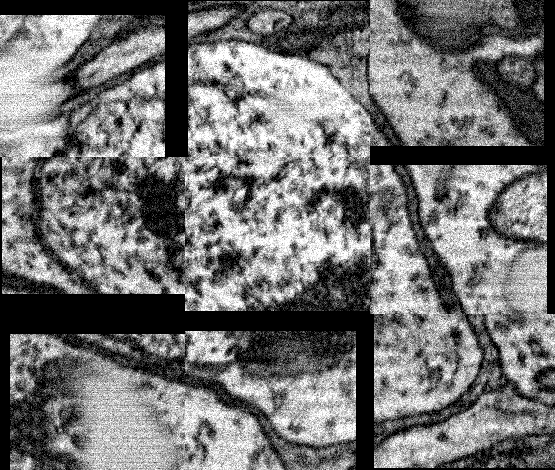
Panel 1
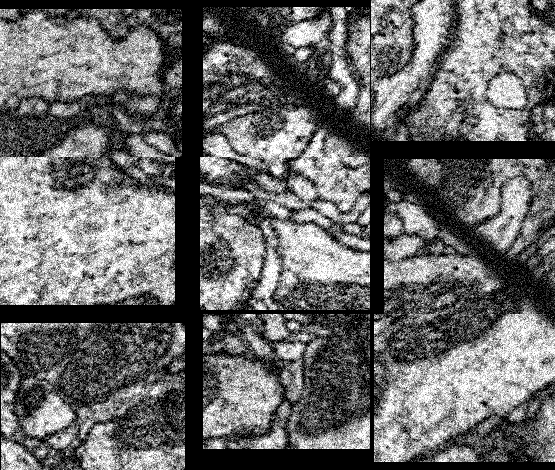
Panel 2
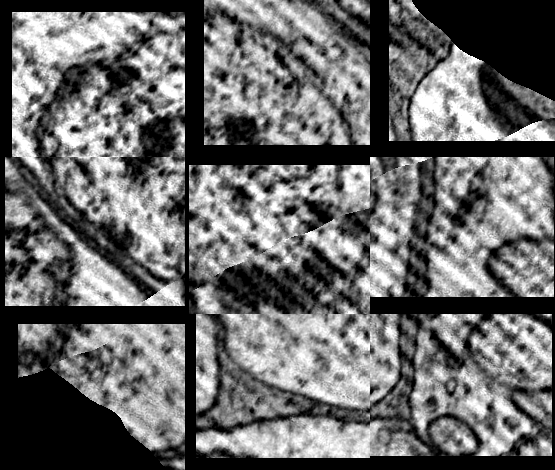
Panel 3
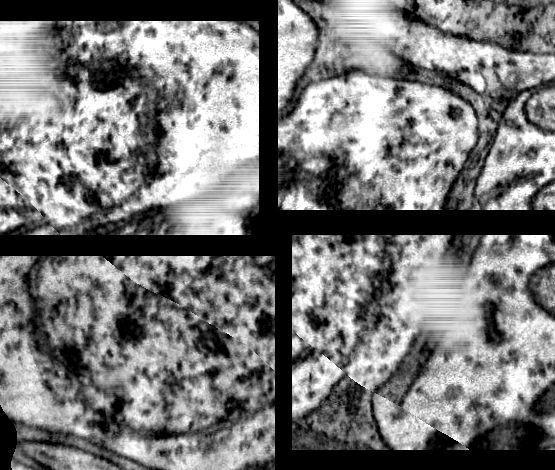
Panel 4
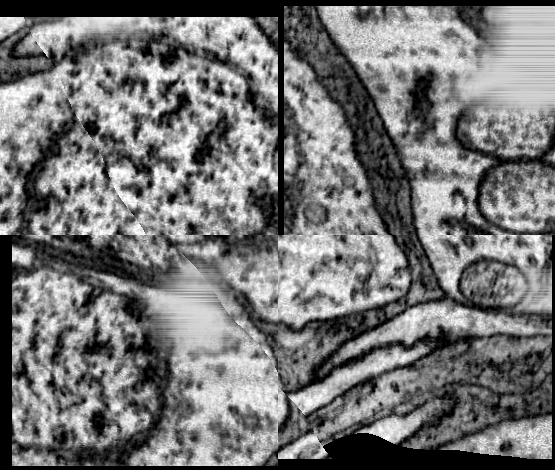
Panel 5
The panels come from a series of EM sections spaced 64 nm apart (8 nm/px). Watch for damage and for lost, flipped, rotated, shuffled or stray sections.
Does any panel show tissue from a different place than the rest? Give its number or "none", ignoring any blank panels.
2

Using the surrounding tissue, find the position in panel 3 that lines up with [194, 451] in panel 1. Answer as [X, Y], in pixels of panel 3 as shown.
[146, 351]

